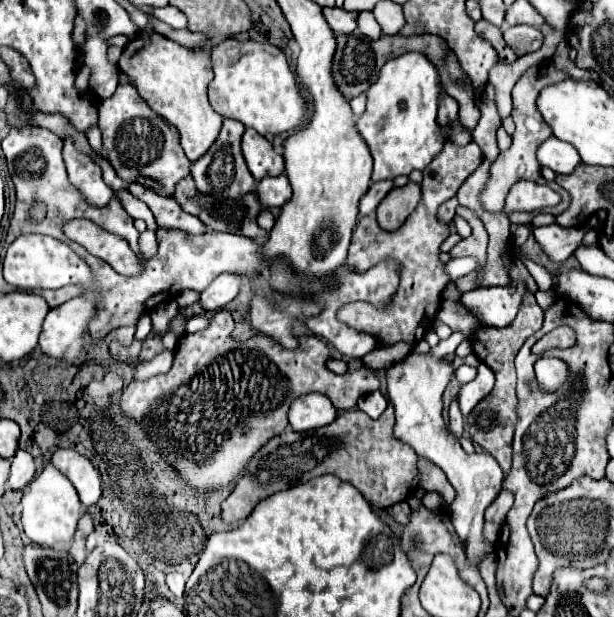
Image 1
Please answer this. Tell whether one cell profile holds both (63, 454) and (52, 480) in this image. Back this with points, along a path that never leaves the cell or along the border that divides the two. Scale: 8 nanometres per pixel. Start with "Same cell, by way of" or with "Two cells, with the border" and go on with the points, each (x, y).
Two cells, with the border (51, 462), (73, 484), (84, 510)

